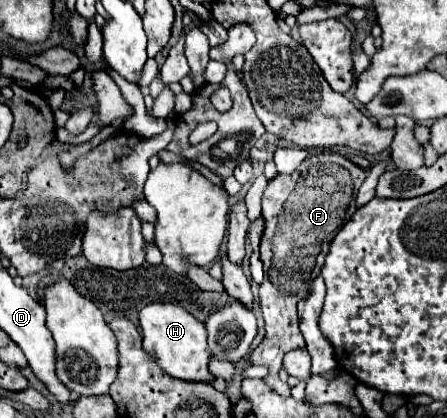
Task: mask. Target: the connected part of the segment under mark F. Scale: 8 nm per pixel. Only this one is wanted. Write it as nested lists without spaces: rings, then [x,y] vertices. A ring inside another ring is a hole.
[[[336,154],[336,158],[332,158],[332,170],[328,170],[328,178],[300,178],[300,176],[302,176],[302,166],[292,174],[276,176],[274,180],[268,182],[264,190],[262,216],[266,226],[260,240],[260,254],[262,254],[262,262],[268,278],[264,278],[264,286],[260,286],[260,306],[266,320],[266,336],[262,344],[250,354],[252,364],[270,368],[270,374],[264,378],[264,382],[268,382],[268,386],[272,386],[278,394],[284,394],[284,396],[288,396],[290,390],[278,388],[278,370],[282,366],[282,358],[286,352],[306,346],[302,332],[298,328],[296,304],[300,302],[300,298],[304,298],[312,278],[320,274],[320,268],[326,260],[332,238],[348,222],[350,208],[356,200],[356,192],[360,184],[366,178],[366,172],[356,164],[352,164],[350,160]],[[298,178],[300,178],[300,186],[296,186]],[[290,194],[292,198],[300,198],[300,202],[286,202]],[[276,222],[278,222],[278,230],[276,230]]]

